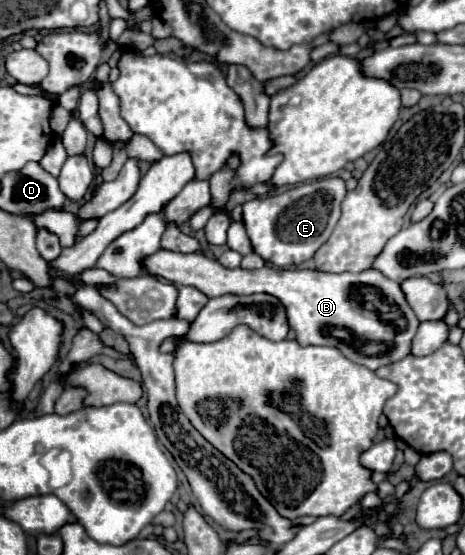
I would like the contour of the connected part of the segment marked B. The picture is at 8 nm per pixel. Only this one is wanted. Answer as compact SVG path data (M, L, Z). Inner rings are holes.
M158 250L142 260L146 274L164 278L172 284L194 286L208 298L222 294L276 294L286 306L288 324L296 330L296 340L302 346L336 346L348 360L362 364L370 370L398 362L410 350L410 342L418 330L420 320L408 306L400 284L386 278L378 270L364 272L320 272L320 270L276 270L264 266L260 270L224 268L218 260L206 254L178 254ZM364 344L382 344L380 352L364 352Z

